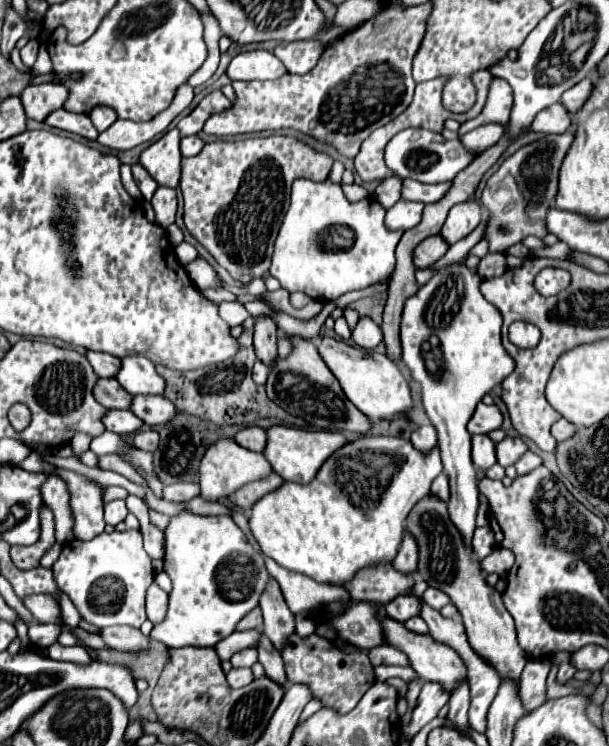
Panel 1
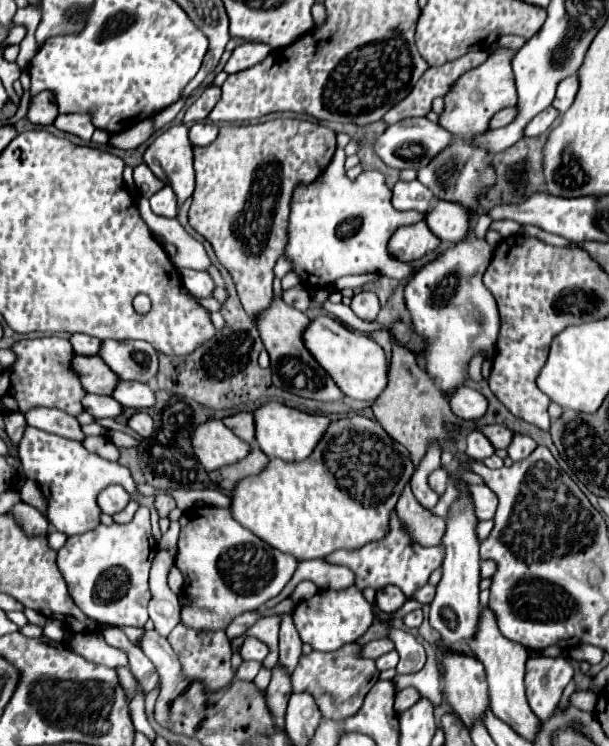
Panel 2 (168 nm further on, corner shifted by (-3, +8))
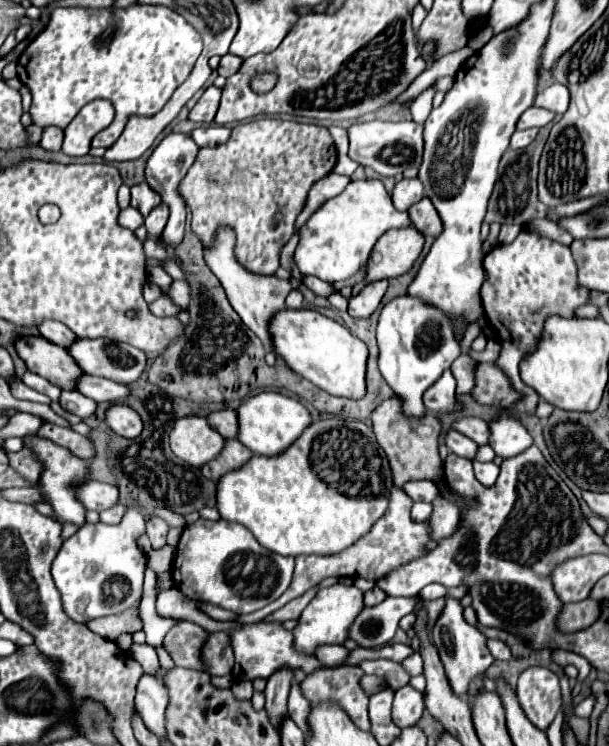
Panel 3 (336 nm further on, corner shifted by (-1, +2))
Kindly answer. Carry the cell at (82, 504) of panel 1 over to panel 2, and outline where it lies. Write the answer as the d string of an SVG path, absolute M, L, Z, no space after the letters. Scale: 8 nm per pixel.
M31 426L25 428L19 442L19 458L23 462L23 474L33 478L45 494L49 524L67 536L83 534L99 526L99 490L109 484L135 484L125 466L87 452L77 440L49 434Z

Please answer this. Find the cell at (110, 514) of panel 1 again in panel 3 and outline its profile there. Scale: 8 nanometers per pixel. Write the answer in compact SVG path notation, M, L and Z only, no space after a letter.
M89 480L77 490L77 496L87 510L103 512L113 508L119 502L119 488L99 480Z

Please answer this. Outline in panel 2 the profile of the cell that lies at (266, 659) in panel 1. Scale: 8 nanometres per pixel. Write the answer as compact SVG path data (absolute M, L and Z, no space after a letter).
M275 666L271 684L265 690L265 698L271 710L271 716L275 720L275 726L279 726L279 730L285 730L285 710L287 710L289 696L291 696L291 676L285 674L281 666Z

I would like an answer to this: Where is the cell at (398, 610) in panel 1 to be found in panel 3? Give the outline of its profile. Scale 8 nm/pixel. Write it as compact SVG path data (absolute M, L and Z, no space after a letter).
M373 588L373 590L369 590L369 592L365 592L365 606L375 606L375 604L381 604L383 600L387 598L387 592L383 592L381 588Z

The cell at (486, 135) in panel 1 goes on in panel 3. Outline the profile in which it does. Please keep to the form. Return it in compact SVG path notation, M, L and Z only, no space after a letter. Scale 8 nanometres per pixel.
M531 106L527 108L521 118L517 120L517 130L527 130L527 128L543 128L545 124L549 124L551 120L555 118L553 112L549 110L543 110L543 108L537 108L537 106Z

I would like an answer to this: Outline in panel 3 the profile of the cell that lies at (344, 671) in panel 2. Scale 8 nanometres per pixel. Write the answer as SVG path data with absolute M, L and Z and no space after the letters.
M359 666L317 668L315 672L305 676L299 688L301 694L311 704L335 702L347 712L347 716L357 728L369 730L369 716L367 716L369 696L361 688L363 676L365 672Z

